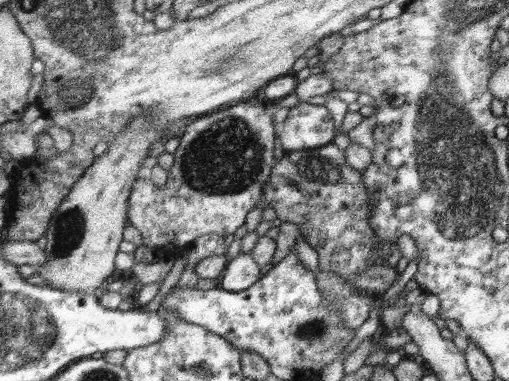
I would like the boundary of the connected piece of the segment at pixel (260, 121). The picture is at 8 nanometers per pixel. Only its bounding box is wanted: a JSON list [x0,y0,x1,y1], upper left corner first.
[128,102,277,252]

